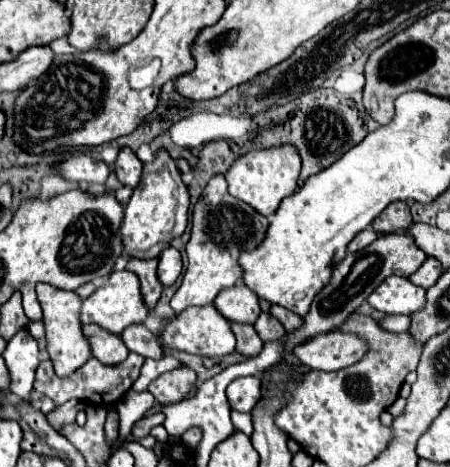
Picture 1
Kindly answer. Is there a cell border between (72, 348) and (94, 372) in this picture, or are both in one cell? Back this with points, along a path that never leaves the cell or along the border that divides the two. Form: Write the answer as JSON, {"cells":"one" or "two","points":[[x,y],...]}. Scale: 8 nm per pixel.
{"cells":"two","points":[[46,359],[52,362],[56,375],[64,378],[73,375],[74,371],[80,369],[91,356]]}

